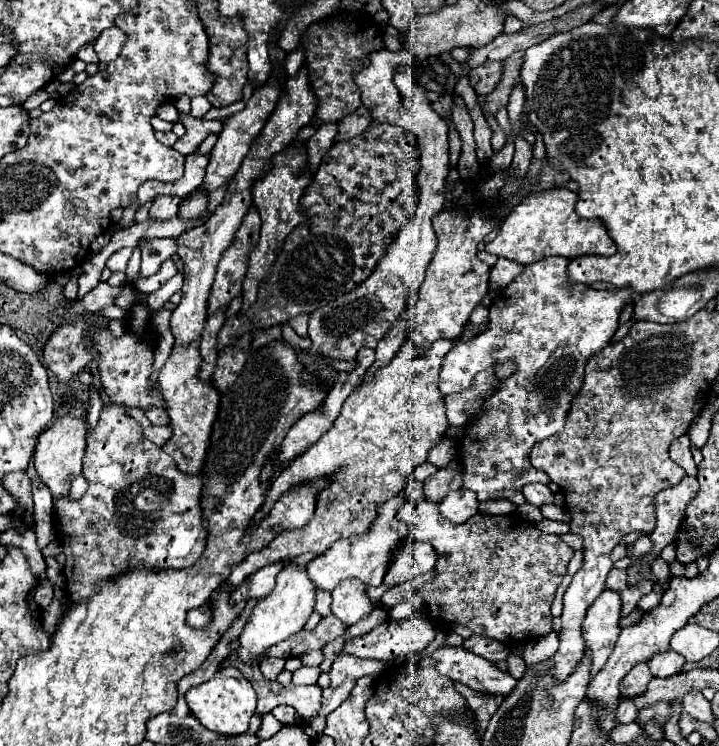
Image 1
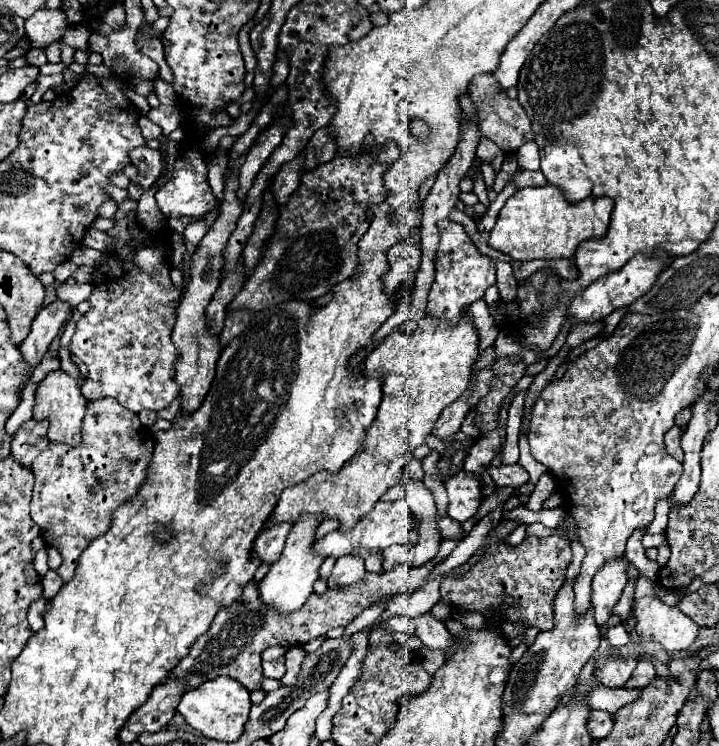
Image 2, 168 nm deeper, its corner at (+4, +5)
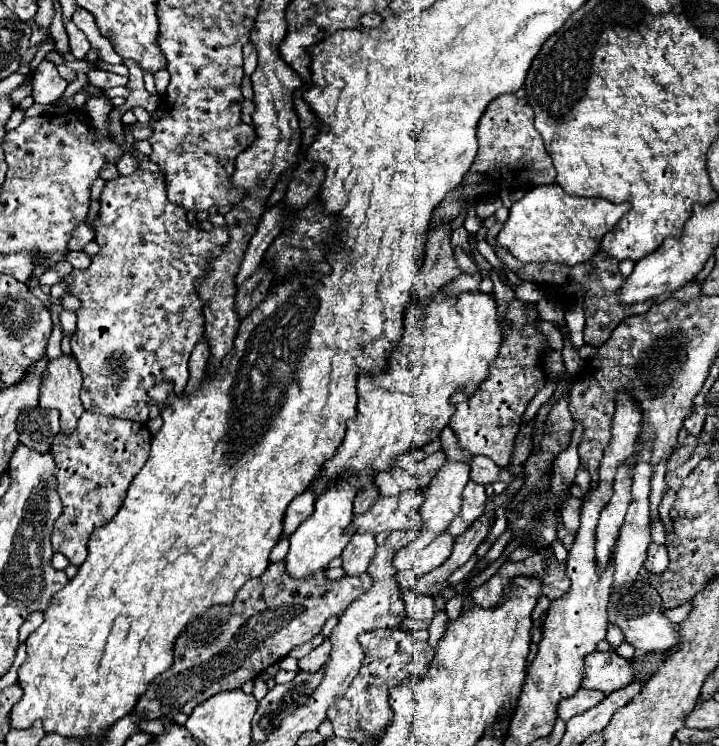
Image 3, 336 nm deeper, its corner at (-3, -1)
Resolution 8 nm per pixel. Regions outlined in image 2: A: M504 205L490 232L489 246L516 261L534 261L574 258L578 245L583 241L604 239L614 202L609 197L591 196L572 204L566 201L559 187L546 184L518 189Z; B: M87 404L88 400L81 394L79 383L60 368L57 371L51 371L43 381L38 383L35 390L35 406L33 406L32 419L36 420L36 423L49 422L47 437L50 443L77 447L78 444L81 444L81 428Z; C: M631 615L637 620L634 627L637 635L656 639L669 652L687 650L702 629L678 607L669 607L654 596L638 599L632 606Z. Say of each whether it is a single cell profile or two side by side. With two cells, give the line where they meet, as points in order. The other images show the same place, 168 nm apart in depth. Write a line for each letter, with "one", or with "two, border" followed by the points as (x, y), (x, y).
A: one
B: one
C: one

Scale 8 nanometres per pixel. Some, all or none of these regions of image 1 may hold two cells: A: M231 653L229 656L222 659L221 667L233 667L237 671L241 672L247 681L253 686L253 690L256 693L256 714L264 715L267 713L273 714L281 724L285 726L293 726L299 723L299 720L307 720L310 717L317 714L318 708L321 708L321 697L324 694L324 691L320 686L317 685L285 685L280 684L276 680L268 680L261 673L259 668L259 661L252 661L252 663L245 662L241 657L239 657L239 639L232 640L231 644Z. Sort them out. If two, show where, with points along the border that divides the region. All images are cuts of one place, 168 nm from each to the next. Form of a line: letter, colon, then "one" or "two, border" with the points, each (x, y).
A: two, border (269, 712), (277, 705), (290, 705), (296, 711), (299, 719)

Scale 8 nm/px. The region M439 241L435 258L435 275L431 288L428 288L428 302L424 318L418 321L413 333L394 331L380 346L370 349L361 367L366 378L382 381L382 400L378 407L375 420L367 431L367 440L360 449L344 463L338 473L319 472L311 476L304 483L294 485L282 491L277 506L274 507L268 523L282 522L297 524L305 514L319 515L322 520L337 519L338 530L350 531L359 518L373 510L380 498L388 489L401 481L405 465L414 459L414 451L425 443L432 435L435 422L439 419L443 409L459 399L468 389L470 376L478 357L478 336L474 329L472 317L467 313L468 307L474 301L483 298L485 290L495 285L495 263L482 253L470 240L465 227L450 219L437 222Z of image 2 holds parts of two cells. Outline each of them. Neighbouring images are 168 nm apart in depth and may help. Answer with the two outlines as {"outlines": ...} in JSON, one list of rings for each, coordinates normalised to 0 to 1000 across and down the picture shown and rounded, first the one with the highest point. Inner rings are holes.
{"outlines":[[[[626,294],[608,298],[611,323],[605,346],[605,369],[595,386],[594,426],[637,433],[659,403],[672,399],[675,389],[688,382],[688,353],[670,339],[654,322],[647,304]]],[[[651,420],[644,422],[637,433],[590,424],[581,430],[581,437],[574,446],[548,444],[534,458],[529,460],[529,464],[516,466],[502,496],[509,507],[531,511],[531,536],[522,563],[510,578],[508,586],[510,591],[501,602],[497,602],[485,618],[478,621],[478,626],[470,634],[444,633],[423,647],[392,658],[385,678],[373,693],[373,701],[398,700],[408,705],[424,689],[439,689],[448,697],[469,696],[470,710],[481,713],[490,709],[502,692],[517,685],[531,664],[558,645],[563,623],[576,615],[576,605],[591,594],[597,583],[601,583],[605,566],[611,562],[616,548],[636,538],[651,521],[654,504],[665,479],[665,450],[658,434],[656,425]]]]}

